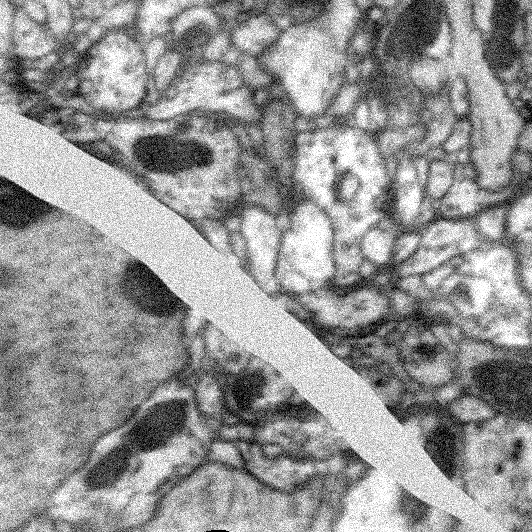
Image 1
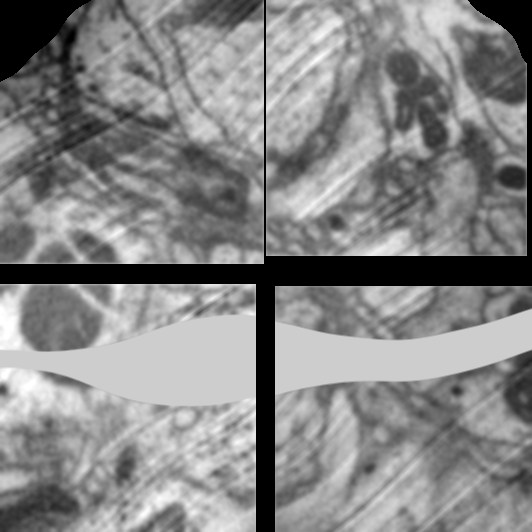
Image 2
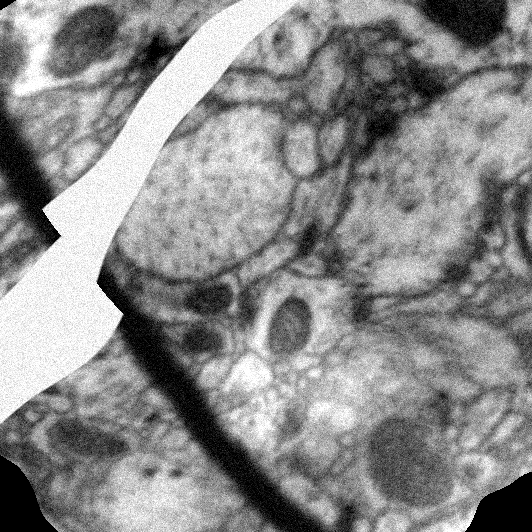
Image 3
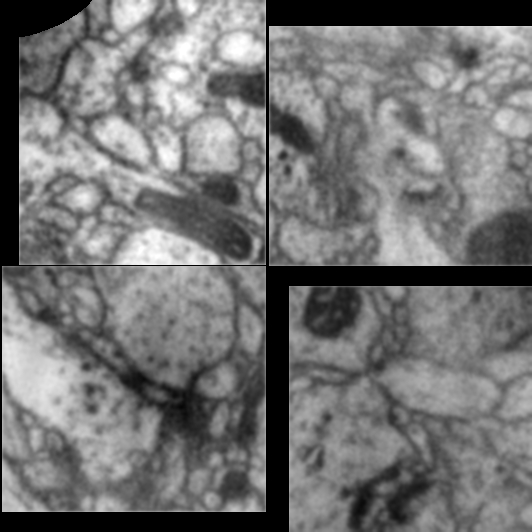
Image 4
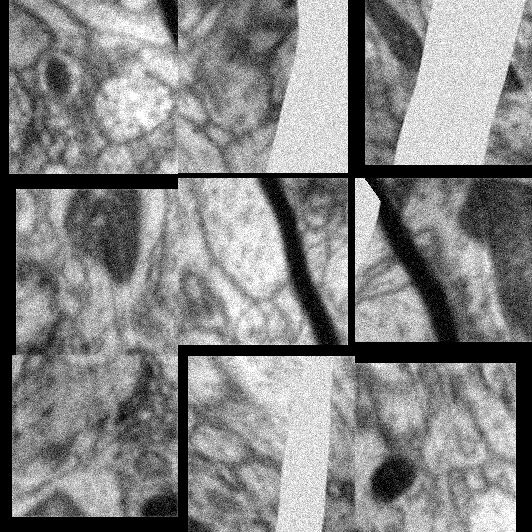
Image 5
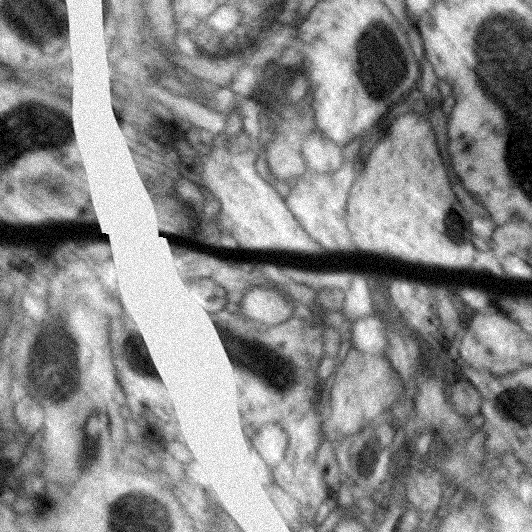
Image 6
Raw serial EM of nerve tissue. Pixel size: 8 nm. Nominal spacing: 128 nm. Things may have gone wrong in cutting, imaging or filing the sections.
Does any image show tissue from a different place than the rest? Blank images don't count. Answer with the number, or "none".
1

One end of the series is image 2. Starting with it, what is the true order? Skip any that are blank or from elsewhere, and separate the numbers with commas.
2, 6, 5, 4, 3

